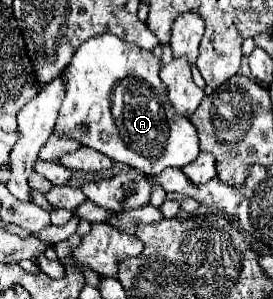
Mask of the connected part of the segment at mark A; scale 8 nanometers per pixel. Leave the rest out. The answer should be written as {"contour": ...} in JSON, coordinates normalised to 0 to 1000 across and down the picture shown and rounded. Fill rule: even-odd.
{"contour":[[[403,110],[322,130],[286,157],[264,211],[242,224],[249,278],[205,438],[256,445],[300,485],[513,565],[535,585],[586,585],[615,559],[696,552],[733,518],[725,438],[696,398],[623,358],[608,284],[579,237],[586,204],[549,171]],[[410,365],[425,365],[425,398],[440,398],[440,438]]]}

